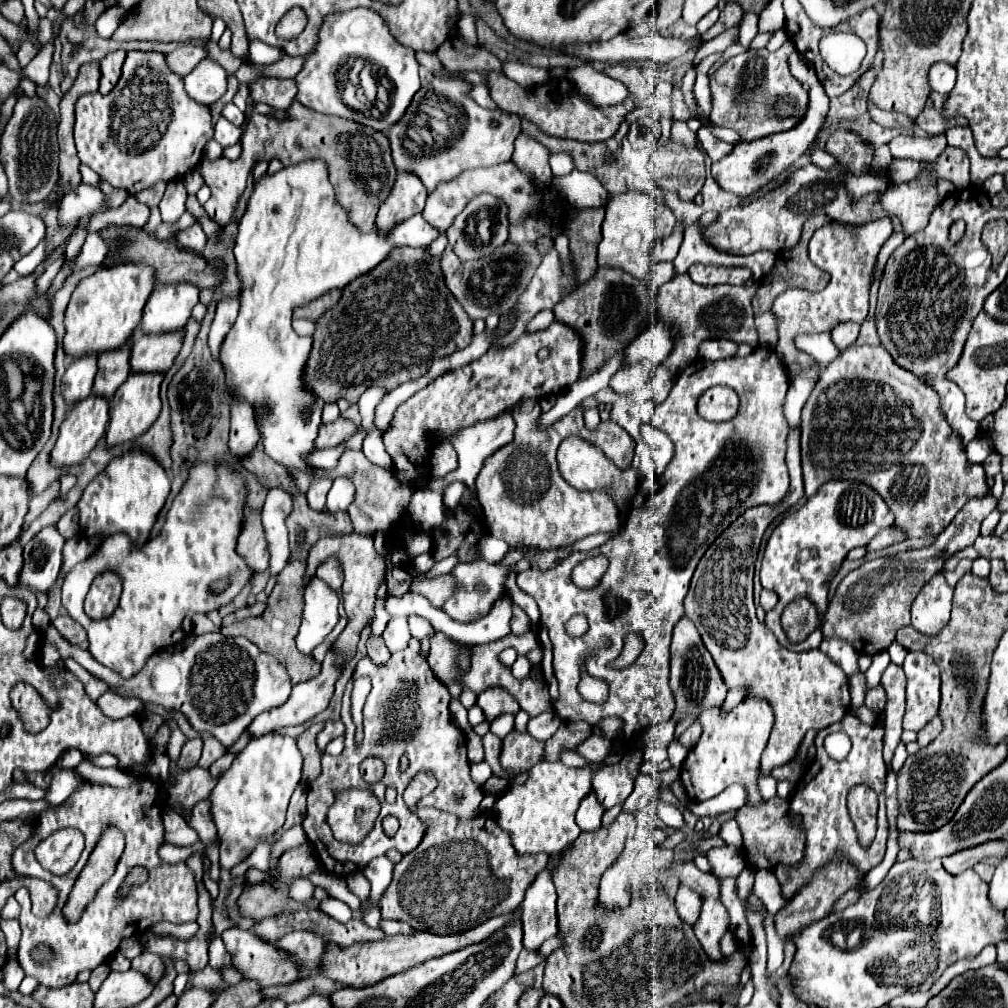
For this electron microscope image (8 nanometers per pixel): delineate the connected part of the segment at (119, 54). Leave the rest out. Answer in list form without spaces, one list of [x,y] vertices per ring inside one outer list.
[[[117,49],[101,59],[101,63],[99,63],[99,69],[101,69],[99,93],[109,93],[111,87],[115,87],[115,83],[119,79],[119,71],[123,67],[123,59],[125,59],[125,49]]]

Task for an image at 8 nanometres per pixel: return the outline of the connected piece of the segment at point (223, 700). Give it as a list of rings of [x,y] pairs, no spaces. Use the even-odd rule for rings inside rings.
[[[49,627],[43,633],[43,643],[55,645],[63,659],[73,657],[91,675],[103,679],[117,695],[141,697],[143,701],[150,697],[151,703],[185,713],[193,729],[211,733],[225,747],[233,745],[259,713],[283,705],[291,695],[291,681],[285,665],[281,665],[275,657],[259,651],[245,637],[223,637],[217,631],[197,635],[193,643],[181,653],[169,655],[167,651],[157,651],[131,679],[123,679],[115,671],[97,663],[89,651],[83,651],[65,641],[55,627]]]

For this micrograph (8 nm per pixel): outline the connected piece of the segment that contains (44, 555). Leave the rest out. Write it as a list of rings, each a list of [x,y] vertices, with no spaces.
[[[43,527],[25,547],[25,565],[21,571],[21,585],[35,591],[49,591],[55,583],[61,567],[61,549],[65,539],[59,535],[57,527]]]

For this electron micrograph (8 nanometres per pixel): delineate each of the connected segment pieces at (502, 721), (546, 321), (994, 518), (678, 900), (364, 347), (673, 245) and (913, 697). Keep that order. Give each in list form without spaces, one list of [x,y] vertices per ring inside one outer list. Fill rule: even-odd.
[[[503,713],[491,721],[491,733],[495,733],[497,737],[505,737],[507,733],[513,731],[513,727],[515,727],[515,715],[511,713]]]
[[[549,309],[539,311],[539,313],[531,319],[531,323],[525,325],[525,331],[527,331],[527,333],[533,333],[533,331],[539,331],[539,329],[543,329],[543,327],[549,327],[553,319],[555,319],[555,317],[553,317],[553,311],[549,311]]]
[[[995,509],[991,515],[987,515],[985,517],[985,521],[983,521],[983,525],[981,525],[981,535],[983,537],[987,537],[987,535],[993,535],[993,531],[995,531],[995,527],[997,527],[997,521],[999,521],[999,517],[1001,517],[1001,513]]]
[[[679,887],[677,891],[677,897],[675,897],[675,905],[677,905],[677,913],[679,917],[693,925],[697,919],[699,919],[699,913],[701,913],[701,895],[697,895],[695,891],[691,891],[689,887]]]
[[[397,247],[375,269],[347,283],[337,305],[315,321],[313,349],[303,369],[303,387],[325,403],[335,403],[343,397],[349,403],[357,403],[361,393],[373,385],[383,387],[389,393],[401,383],[423,377],[435,359],[465,349],[471,343],[471,337],[473,321],[447,289],[441,259],[431,257],[427,249]]]
[[[677,223],[673,232],[665,239],[655,242],[652,249],[652,264],[661,261],[673,261],[683,240],[684,226]]]
[[[909,651],[903,661],[903,671],[907,677],[903,731],[921,731],[939,711],[940,670],[931,655],[923,651]]]

